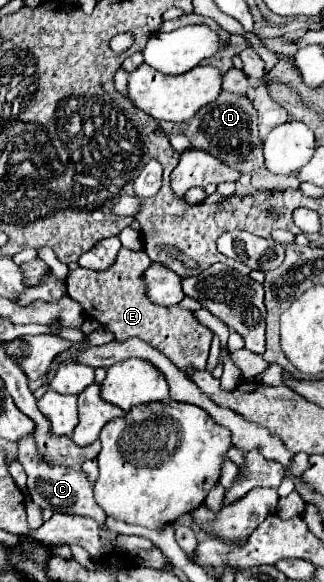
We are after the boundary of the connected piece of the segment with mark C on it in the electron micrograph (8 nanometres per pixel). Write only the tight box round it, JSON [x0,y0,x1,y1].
[17,436,105,528]

